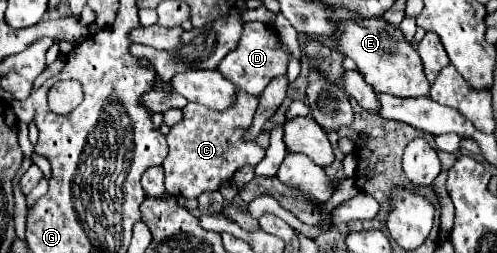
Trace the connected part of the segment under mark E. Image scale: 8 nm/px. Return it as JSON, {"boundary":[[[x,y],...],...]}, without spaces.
{"boundary":[[[382,18],[342,20],[334,24],[334,40],[336,40],[336,50],[356,62],[358,72],[376,92],[400,98],[428,96],[430,84],[426,82],[422,60],[412,42],[404,38],[400,26],[394,26]]]}

